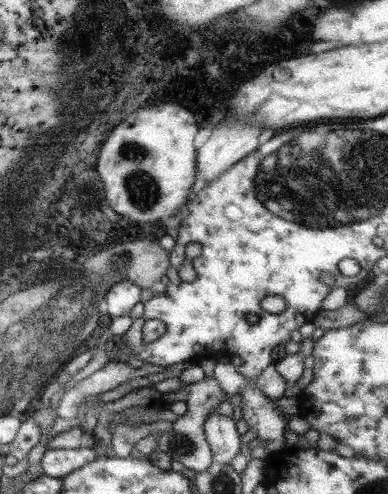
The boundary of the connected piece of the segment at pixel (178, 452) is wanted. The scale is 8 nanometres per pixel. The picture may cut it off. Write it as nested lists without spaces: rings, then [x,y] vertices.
[[[203,378],[203,381],[194,384],[181,385],[175,392],[167,392],[161,394],[163,400],[184,401],[187,404],[187,411],[183,416],[171,422],[171,432],[159,432],[159,440],[157,448],[153,451],[164,452],[169,456],[170,460],[175,460],[179,464],[183,464],[183,468],[192,470],[194,473],[205,472],[212,463],[210,448],[204,437],[203,425],[209,411],[213,411],[223,400],[225,394],[220,390],[215,378]]]

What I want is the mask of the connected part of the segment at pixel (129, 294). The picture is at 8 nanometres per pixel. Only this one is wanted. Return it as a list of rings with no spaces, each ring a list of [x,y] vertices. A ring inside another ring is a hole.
[[[127,281],[114,284],[101,301],[101,306],[105,306],[102,310],[111,318],[128,315],[129,310],[139,302],[140,289]]]

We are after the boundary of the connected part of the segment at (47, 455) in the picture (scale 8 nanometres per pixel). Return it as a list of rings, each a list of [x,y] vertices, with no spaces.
[[[86,442],[74,449],[46,449],[40,463],[45,476],[61,478],[95,459],[90,443]]]

